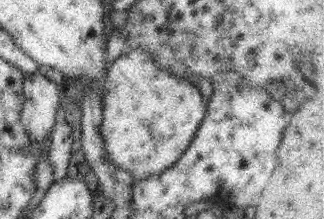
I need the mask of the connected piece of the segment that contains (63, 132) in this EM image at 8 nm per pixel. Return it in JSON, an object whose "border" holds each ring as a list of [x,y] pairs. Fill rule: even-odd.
{"border":[[[60,116],[58,123],[54,125],[54,129],[51,131],[51,146],[47,157],[50,160],[51,168],[54,169],[54,182],[70,177],[67,171],[68,163],[72,156],[72,143],[74,143],[74,140],[72,140],[72,127]]]}

